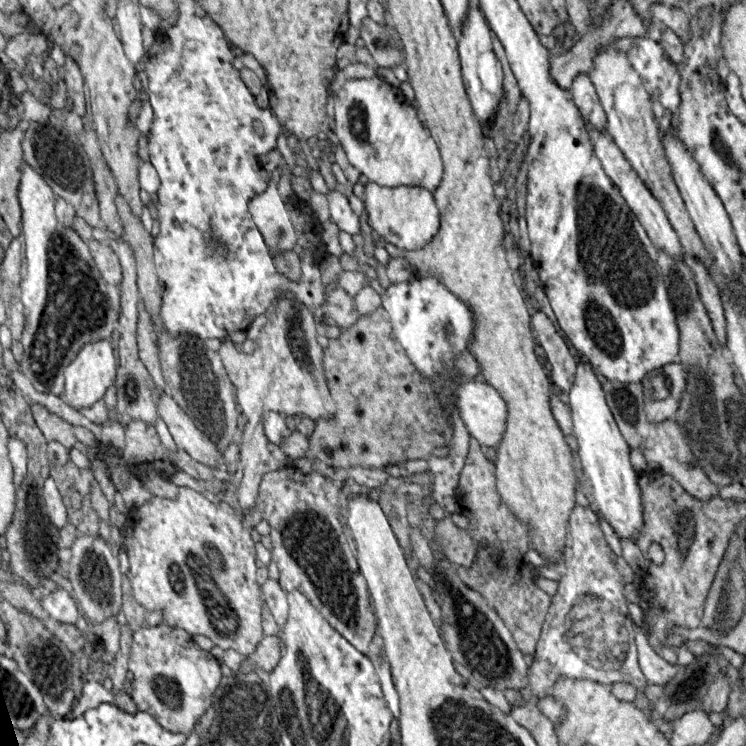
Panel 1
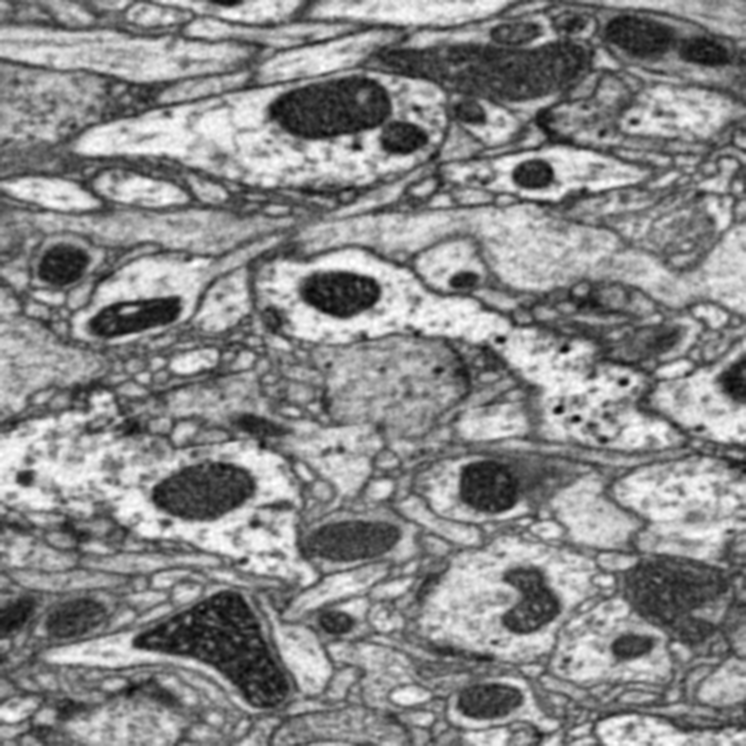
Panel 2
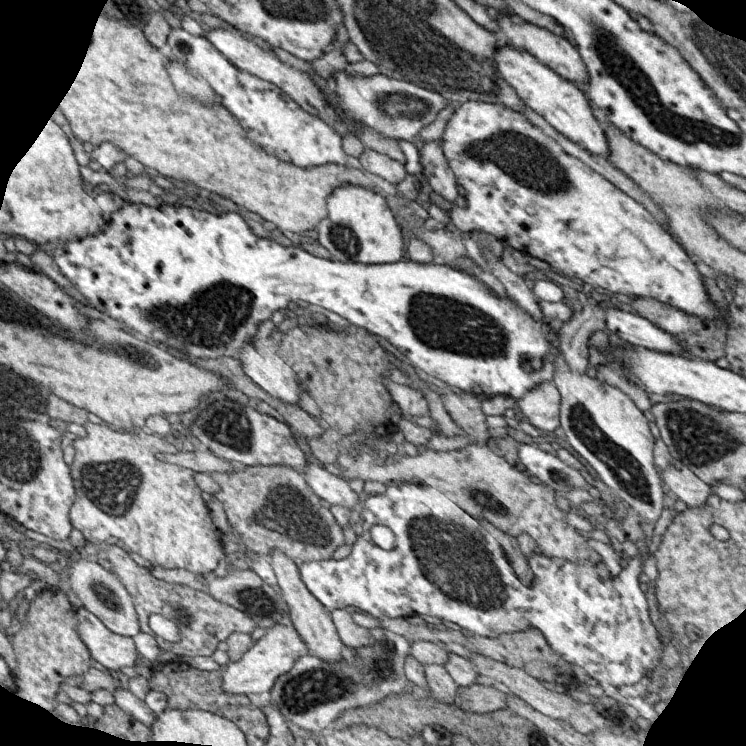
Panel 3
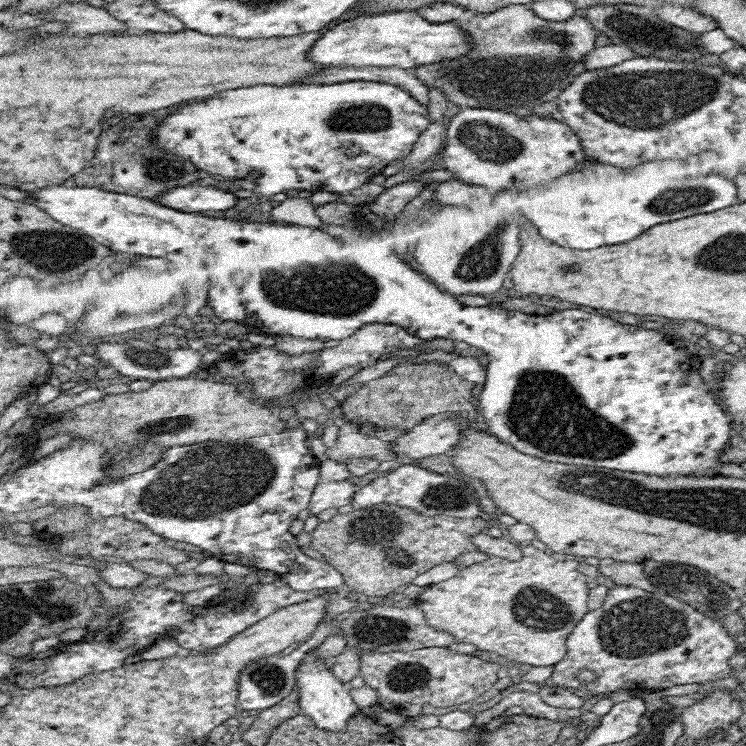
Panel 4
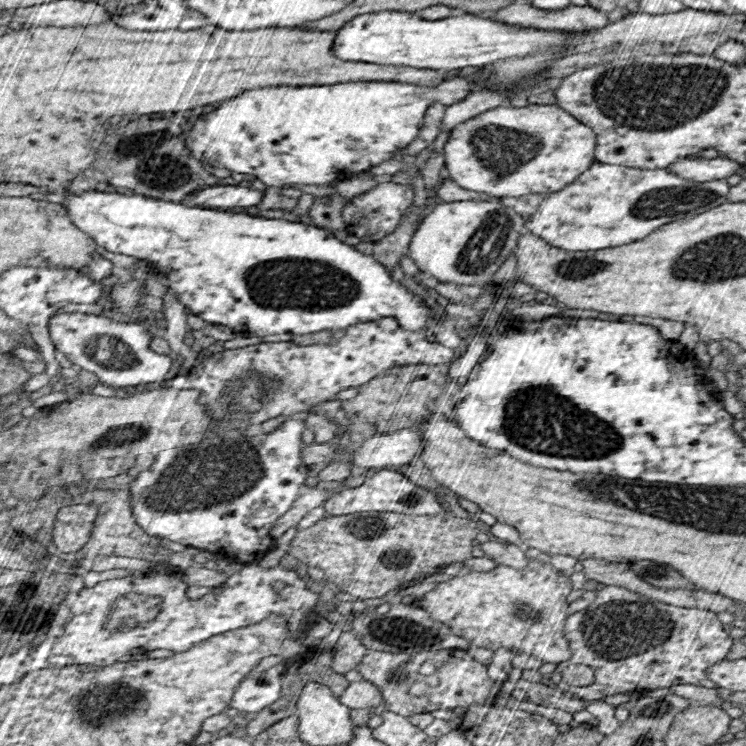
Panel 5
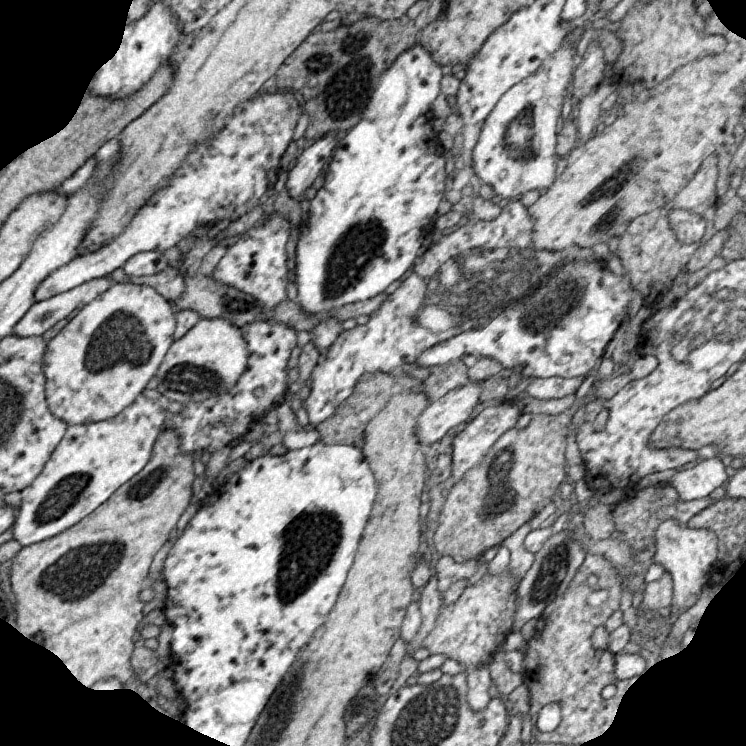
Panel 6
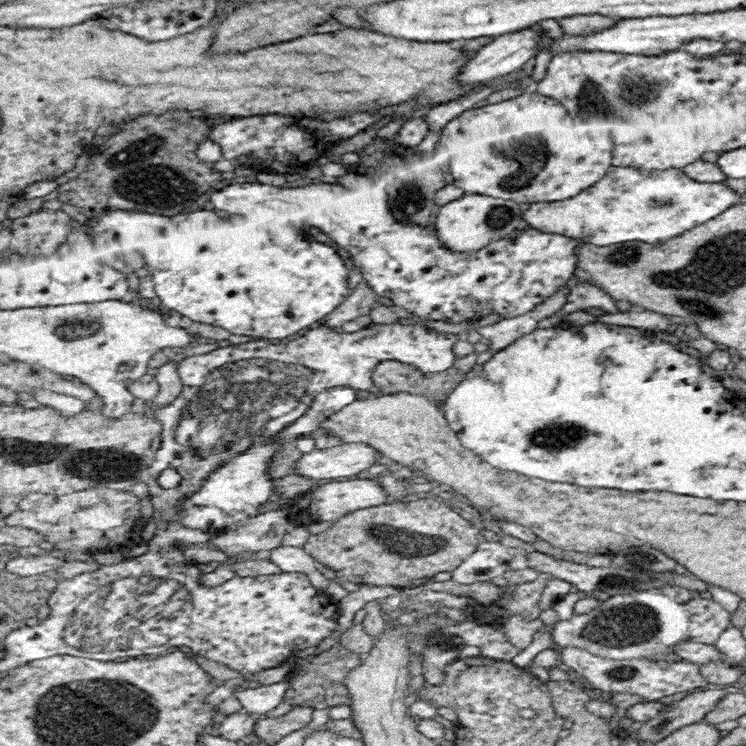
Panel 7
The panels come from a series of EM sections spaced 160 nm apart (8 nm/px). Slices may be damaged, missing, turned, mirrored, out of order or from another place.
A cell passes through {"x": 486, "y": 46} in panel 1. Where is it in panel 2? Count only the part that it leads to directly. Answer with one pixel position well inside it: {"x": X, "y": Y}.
{"x": 123, "y": 185}

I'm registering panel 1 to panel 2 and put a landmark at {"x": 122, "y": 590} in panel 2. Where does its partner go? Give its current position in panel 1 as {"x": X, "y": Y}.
{"x": 95, "y": 192}

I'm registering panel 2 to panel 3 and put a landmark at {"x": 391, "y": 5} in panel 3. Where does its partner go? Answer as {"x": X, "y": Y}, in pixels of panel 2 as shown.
{"x": 552, "y": 51}

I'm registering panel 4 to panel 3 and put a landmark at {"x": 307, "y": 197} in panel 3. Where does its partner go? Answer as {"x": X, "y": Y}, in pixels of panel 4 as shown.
{"x": 527, "y": 257}

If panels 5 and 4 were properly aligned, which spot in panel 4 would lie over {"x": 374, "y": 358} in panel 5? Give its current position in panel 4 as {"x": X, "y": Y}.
{"x": 381, "y": 357}

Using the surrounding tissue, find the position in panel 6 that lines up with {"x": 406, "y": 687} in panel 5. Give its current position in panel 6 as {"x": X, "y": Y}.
{"x": 600, "y": 591}

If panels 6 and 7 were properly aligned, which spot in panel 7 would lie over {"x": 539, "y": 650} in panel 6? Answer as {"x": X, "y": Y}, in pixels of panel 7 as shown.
{"x": 497, "y": 674}

